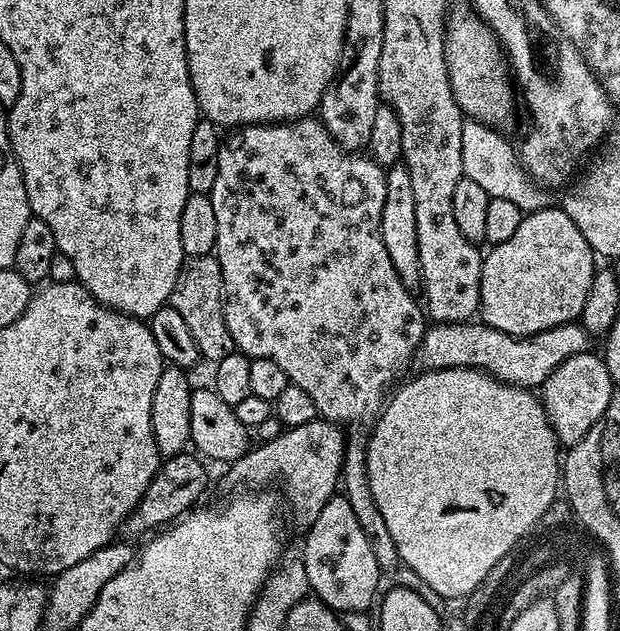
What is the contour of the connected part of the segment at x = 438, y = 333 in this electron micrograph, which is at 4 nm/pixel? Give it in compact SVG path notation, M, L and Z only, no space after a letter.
M482 320L471 322L438 322L424 331L424 339L414 355L420 361L419 369L441 370L442 368L474 368L493 374L498 380L511 386L525 388L543 387L544 381L570 356L585 353L589 349L590 335L579 321L567 322L558 328L546 328L546 332L516 338L513 334L490 328Z

